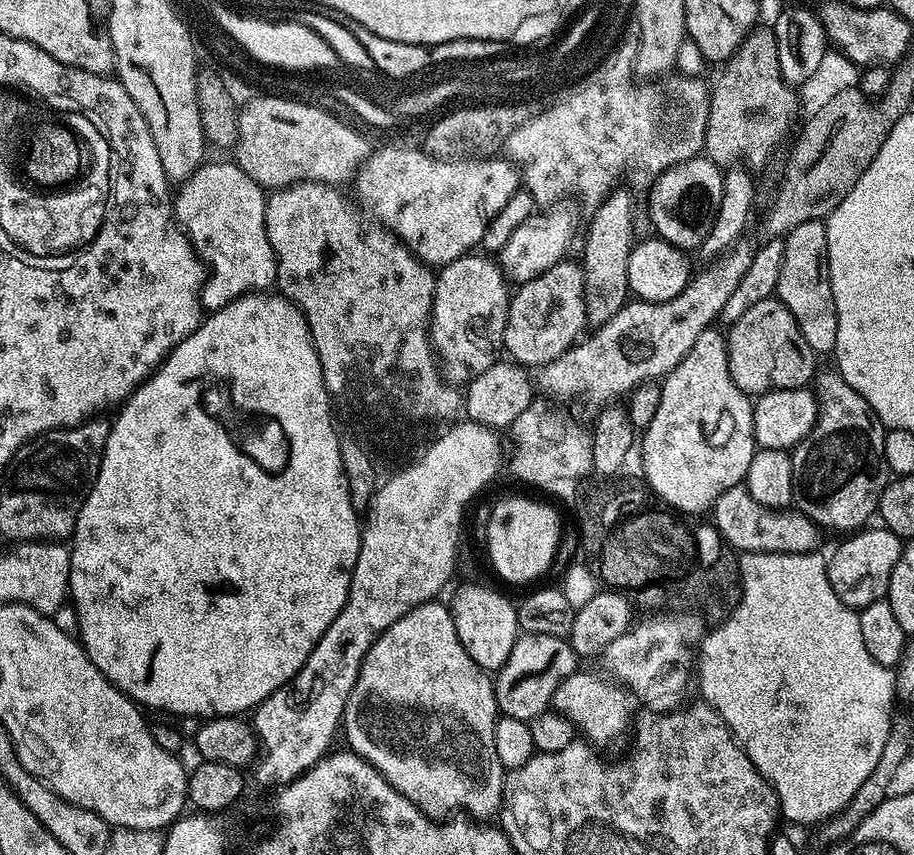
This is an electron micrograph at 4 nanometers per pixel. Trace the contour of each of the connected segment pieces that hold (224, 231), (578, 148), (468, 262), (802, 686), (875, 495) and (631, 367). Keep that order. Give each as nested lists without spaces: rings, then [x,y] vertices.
[[[205,162],[197,168],[196,173],[190,177],[190,179],[183,181],[183,183],[179,185],[179,188],[180,193],[177,191],[174,196],[174,219],[190,243],[192,243],[193,250],[196,251],[197,256],[200,257],[206,269],[206,279],[200,286],[201,309],[207,310],[209,313],[214,313],[217,312],[219,308],[225,308],[230,302],[234,302],[239,296],[260,294],[265,290],[271,289],[276,282],[276,255],[270,246],[270,238],[268,237],[266,222],[264,221],[265,189],[261,188],[258,182],[254,182],[254,178],[250,178],[250,174],[246,174],[242,171],[240,165],[235,162],[229,162],[229,164],[211,164],[211,162]]]
[[[630,45],[610,56],[595,76],[580,84],[560,108],[550,106],[526,125],[518,126],[510,134],[506,145],[509,157],[522,169],[522,184],[536,199],[537,205],[551,206],[566,192],[578,192],[589,206],[603,203],[615,187],[620,172],[627,168],[641,168],[648,178],[655,178],[675,164],[684,160],[695,160],[701,155],[706,134],[709,93],[699,88],[692,78],[676,78],[668,88],[668,96],[660,88],[640,86],[636,89],[632,59],[636,57],[636,46]]]
[[[476,255],[459,256],[439,269],[430,317],[432,346],[439,359],[445,365],[465,368],[468,374],[497,363],[496,355],[501,355],[504,347],[510,299],[510,284],[499,263],[491,255]]]
[[[819,551],[803,552],[802,554],[790,554],[785,552],[782,557],[766,556],[762,552],[746,552],[739,557],[739,562],[744,565],[744,576],[747,580],[747,599],[740,605],[740,611],[735,614],[730,613],[723,622],[715,625],[716,629],[709,631],[704,639],[698,645],[698,688],[700,684],[700,692],[703,703],[709,704],[717,714],[726,722],[726,726],[732,731],[732,737],[740,744],[741,750],[750,758],[750,762],[756,767],[758,774],[762,776],[767,784],[776,792],[776,802],[778,812],[781,817],[784,816],[792,824],[816,824],[823,825],[824,821],[837,816],[846,805],[852,801],[854,794],[858,794],[858,786],[862,786],[862,782],[866,782],[866,778],[870,778],[870,774],[874,774],[874,766],[878,766],[878,758],[882,758],[882,746],[886,746],[886,738],[890,732],[894,709],[892,709],[892,700],[897,699],[896,694],[896,673],[893,669],[882,666],[878,662],[874,662],[874,658],[870,658],[870,650],[866,650],[866,642],[862,642],[862,626],[860,625],[859,611],[850,606],[846,606],[838,598],[838,594],[834,594],[834,586],[830,586],[830,578],[828,577],[827,559]]]
[[[821,371],[814,384],[816,402],[820,405],[820,413],[816,416],[816,424],[801,444],[791,449],[792,457],[792,499],[798,511],[809,516],[817,528],[832,532],[851,534],[863,529],[871,516],[877,515],[880,507],[880,495],[888,485],[890,473],[886,466],[884,453],[884,433],[886,431],[879,418],[874,414],[870,402],[858,394],[840,377],[839,372]]]
[[[729,250],[711,265],[709,272],[700,271],[693,275],[688,284],[674,298],[670,298],[661,304],[651,304],[645,300],[633,299],[622,306],[620,310],[604,325],[597,327],[593,336],[585,335],[583,339],[567,348],[562,355],[554,358],[554,362],[543,365],[539,369],[538,388],[548,396],[568,404],[571,400],[581,400],[584,404],[598,404],[597,406],[608,406],[621,398],[627,397],[632,389],[640,384],[659,381],[661,378],[674,371],[678,362],[686,358],[690,346],[694,346],[698,334],[702,330],[713,327],[717,323],[720,311],[726,306],[730,294],[734,294],[738,282],[742,282],[742,274],[750,270],[751,255],[746,251],[736,252]]]

